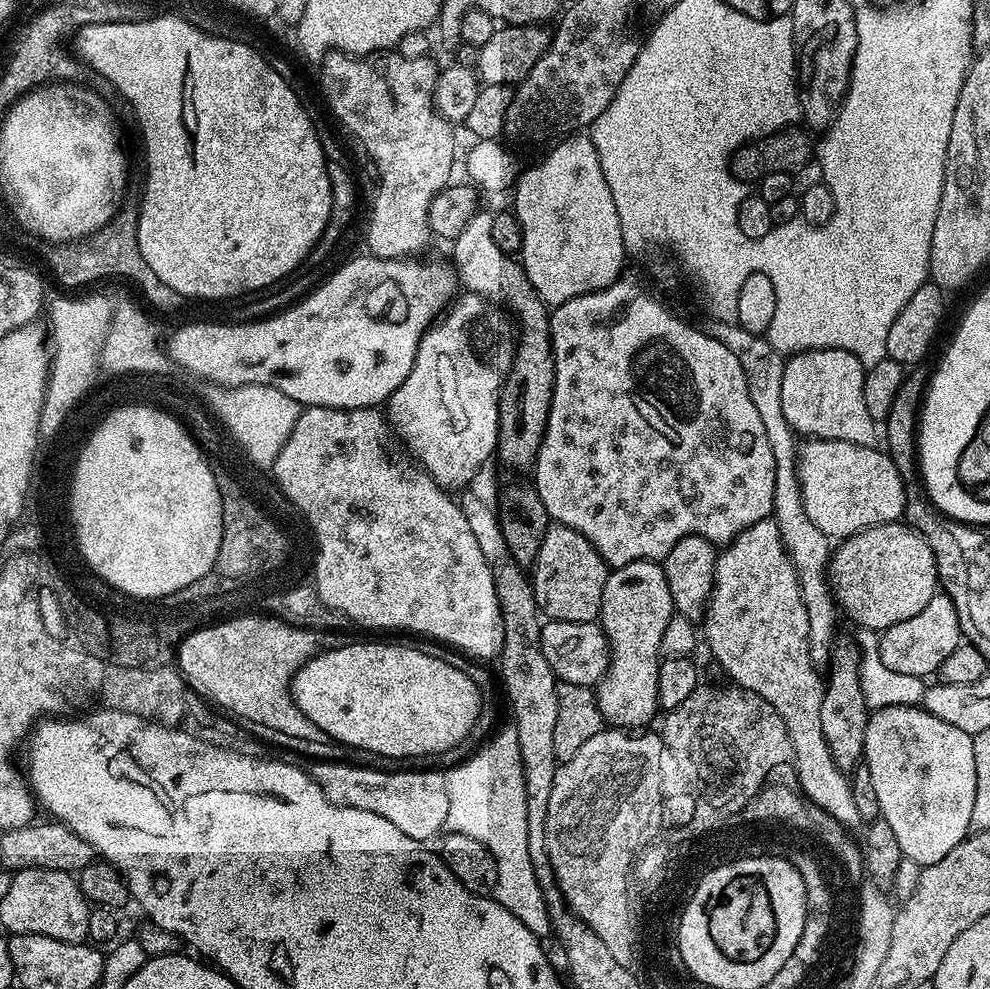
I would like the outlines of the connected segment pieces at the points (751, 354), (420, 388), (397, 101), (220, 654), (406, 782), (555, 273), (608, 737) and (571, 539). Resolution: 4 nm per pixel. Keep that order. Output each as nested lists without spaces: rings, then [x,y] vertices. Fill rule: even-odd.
[[[707,319],[703,329],[710,338],[722,342],[734,358],[742,366],[742,374],[746,374],[746,390],[750,390],[750,402],[758,409],[762,418],[762,426],[766,426],[766,438],[770,438],[770,450],[774,450],[774,506],[772,516],[776,521],[780,537],[792,565],[796,568],[802,596],[806,602],[806,612],[810,618],[810,650],[812,660],[817,666],[829,663],[834,642],[832,635],[836,632],[836,616],[838,605],[832,595],[828,583],[828,562],[830,559],[830,537],[822,534],[814,522],[810,522],[806,514],[806,506],[802,504],[802,490],[796,473],[796,457],[798,455],[798,436],[786,422],[782,414],[782,374],[784,373],[785,357],[759,332],[746,330],[740,324],[730,320]]]
[[[464,292],[463,294],[457,295],[455,299],[453,299],[452,303],[448,305],[446,314],[441,315],[439,319],[437,319],[435,323],[433,323],[432,327],[429,328],[421,338],[420,345],[418,346],[418,354],[414,358],[414,366],[410,370],[410,374],[406,378],[406,382],[402,382],[402,386],[398,386],[398,390],[394,390],[394,394],[388,399],[388,401],[386,401],[386,419],[390,425],[391,431],[395,433],[395,435],[397,432],[397,434],[400,435],[401,442],[404,443],[410,451],[412,451],[412,453],[410,453],[411,459],[415,461],[415,463],[419,464],[420,467],[428,473],[428,475],[433,476],[433,478],[436,479],[437,484],[439,484],[440,487],[445,490],[453,490],[452,488],[466,487],[467,484],[470,483],[471,480],[479,474],[480,467],[482,467],[488,459],[493,459],[494,453],[496,451],[496,439],[498,438],[498,410],[500,409],[500,388],[504,384],[504,379],[508,377],[508,371],[510,370],[510,366],[512,365],[512,359],[514,358],[514,354],[516,353],[516,341],[517,337],[514,335],[513,321],[510,319],[509,313],[505,311],[503,307],[497,306],[493,304],[491,300],[485,298],[485,296],[479,296],[478,294],[474,294],[473,292]]]
[[[333,50],[324,55],[318,67],[320,88],[328,99],[329,110],[340,119],[341,126],[350,135],[360,139],[380,175],[380,193],[373,198],[372,213],[368,216],[367,251],[383,260],[403,260],[423,253],[420,251],[430,241],[430,202],[434,202],[436,195],[453,179],[452,163],[456,160],[453,125],[438,115],[432,104],[438,64],[424,56],[403,56],[400,50],[371,52],[368,56],[349,56],[347,52]]]
[[[264,615],[236,617],[234,622],[211,623],[191,632],[176,649],[178,671],[193,693],[205,696],[205,701],[231,714],[237,721],[249,720],[257,729],[268,728],[289,740],[322,742],[326,738],[324,731],[314,726],[292,701],[292,675],[299,668],[296,660],[284,660],[284,652],[316,654],[316,648],[328,652],[328,644],[340,644],[344,632],[296,628],[275,615]]]
[[[321,760],[311,765],[310,775],[331,804],[336,804],[339,808],[350,806],[358,810],[370,810],[370,814],[386,818],[386,822],[398,826],[402,834],[410,834],[410,838],[415,840],[431,841],[431,836],[439,837],[444,828],[450,800],[446,794],[443,771],[379,772],[373,768]]]
[[[572,134],[561,140],[564,140],[561,144],[553,143],[553,148],[533,168],[525,172],[523,169],[514,185],[514,215],[520,227],[518,259],[524,265],[526,278],[530,278],[536,295],[549,306],[587,292],[597,292],[599,288],[608,288],[623,273],[620,271],[626,257],[614,194],[610,194],[610,186],[606,186],[606,174],[602,174],[591,139],[584,134]]]
[[[605,730],[594,734],[594,738],[574,754],[574,758],[557,767],[546,810],[546,850],[564,901],[579,920],[586,922],[586,926],[606,942],[606,950],[614,954],[614,962],[628,962],[632,956],[633,935],[624,901],[624,878],[629,856],[632,856],[637,840],[641,840],[641,832],[654,802],[662,802],[662,778],[659,776],[662,742],[655,731],[648,731],[652,730],[639,734]]]
[[[553,523],[546,530],[542,538],[542,546],[538,550],[538,558],[530,568],[532,593],[536,599],[536,606],[548,620],[561,620],[562,622],[592,622],[599,617],[602,606],[602,590],[606,586],[606,578],[610,569],[604,559],[586,542],[578,530],[570,530],[564,524]]]

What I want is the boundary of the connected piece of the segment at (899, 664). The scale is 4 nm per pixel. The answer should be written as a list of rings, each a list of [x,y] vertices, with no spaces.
[[[937,594],[930,598],[929,604],[914,614],[914,618],[906,618],[906,622],[898,622],[890,626],[880,636],[880,653],[882,662],[894,670],[894,674],[914,674],[921,678],[939,673],[942,662],[962,642],[960,619],[954,602],[948,596]]]

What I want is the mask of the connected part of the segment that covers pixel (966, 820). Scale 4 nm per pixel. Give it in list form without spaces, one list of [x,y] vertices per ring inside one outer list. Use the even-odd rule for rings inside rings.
[[[886,706],[875,709],[866,722],[863,763],[870,770],[874,790],[878,790],[880,814],[898,838],[900,855],[914,858],[920,865],[939,862],[969,835],[970,813],[974,811],[974,742],[966,730],[934,718],[922,706]]]

